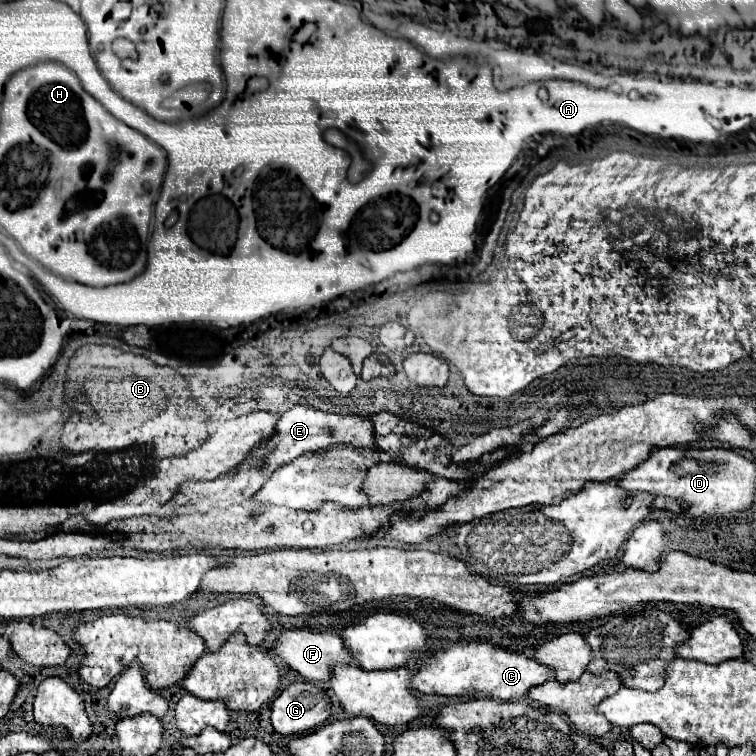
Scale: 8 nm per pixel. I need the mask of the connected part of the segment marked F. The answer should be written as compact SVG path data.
M288 630L278 638L276 654L296 672L300 672L310 682L328 682L330 668L334 664L354 664L352 652L346 648L344 640L336 634L314 634L306 630Z

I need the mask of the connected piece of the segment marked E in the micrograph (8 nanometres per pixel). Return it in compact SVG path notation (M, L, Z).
M294 406L292 410L280 416L274 436L270 440L264 440L262 446L254 448L254 452L250 452L250 456L246 456L246 460L238 464L234 470L210 482L196 480L196 482L182 484L178 494L168 504L168 514L176 514L176 506L180 508L180 506L190 506L190 504L194 512L208 512L212 508L228 508L228 506L240 504L246 498L254 496L266 484L266 480L270 480L274 468L288 464L290 460L302 456L304 452L314 452L320 448L336 446L336 444L352 444L356 448L374 450L374 430L372 430L370 418L366 414L342 416L342 414L332 414L332 412L320 412L310 406Z

